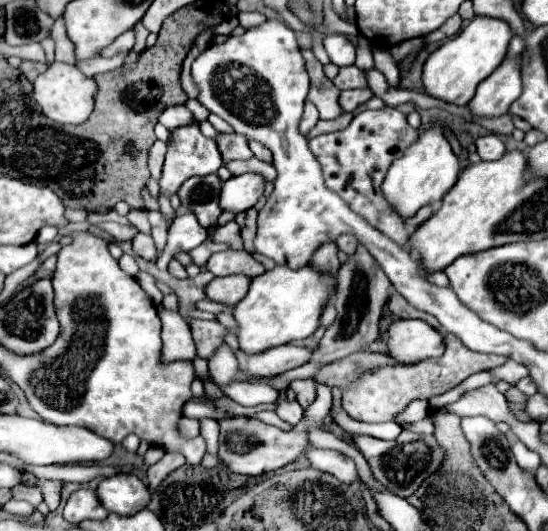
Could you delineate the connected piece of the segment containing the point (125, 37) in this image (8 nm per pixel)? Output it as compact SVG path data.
M128 30L128 32L124 32L122 36L118 36L110 46L106 46L100 54L102 56L114 56L116 52L120 52L120 50L130 50L134 46L134 30Z

